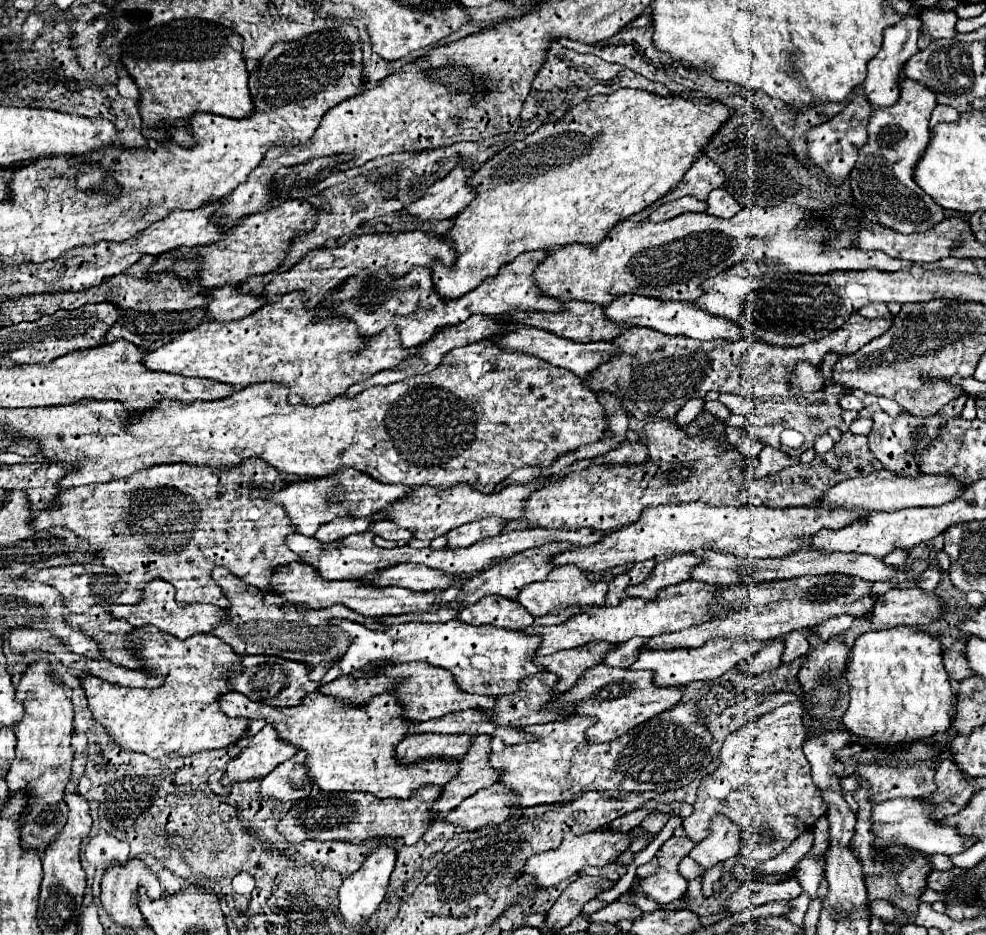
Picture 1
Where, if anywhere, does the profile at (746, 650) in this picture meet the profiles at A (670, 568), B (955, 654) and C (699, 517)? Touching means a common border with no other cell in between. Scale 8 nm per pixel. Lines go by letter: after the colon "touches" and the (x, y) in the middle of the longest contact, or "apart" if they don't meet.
A: apart
B: apart
C: apart

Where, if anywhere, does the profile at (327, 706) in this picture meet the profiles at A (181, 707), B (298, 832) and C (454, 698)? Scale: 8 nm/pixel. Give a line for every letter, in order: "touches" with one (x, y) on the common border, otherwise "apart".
A: touches (224, 712)
B: touches (379, 797)
C: touches (369, 703)

